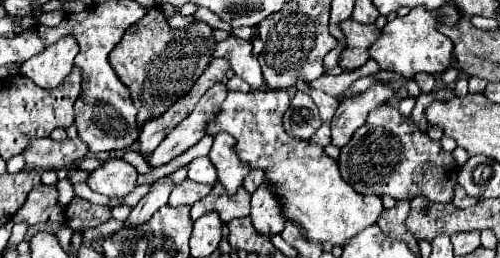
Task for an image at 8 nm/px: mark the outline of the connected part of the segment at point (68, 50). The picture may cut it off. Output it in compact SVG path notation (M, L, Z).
M72 36L60 38L56 44L48 46L38 56L26 60L20 68L24 76L34 80L40 88L58 88L74 68L74 58L78 54L78 44Z

